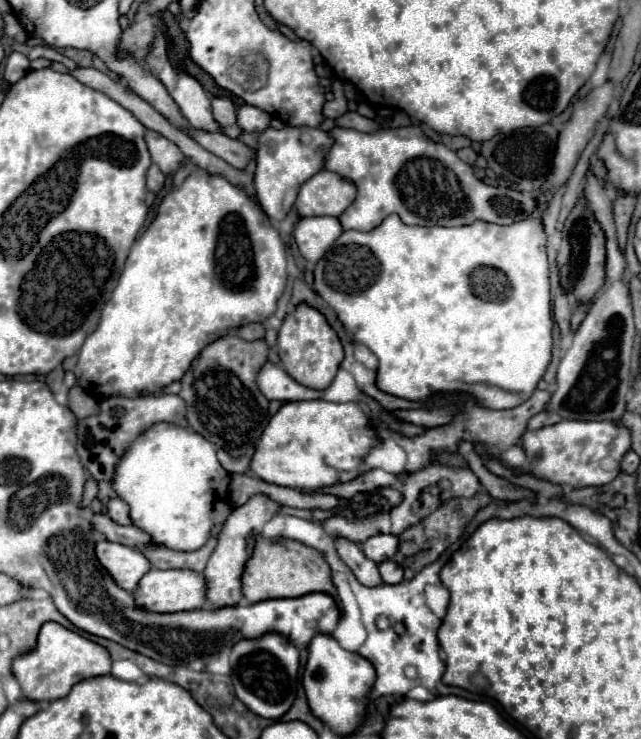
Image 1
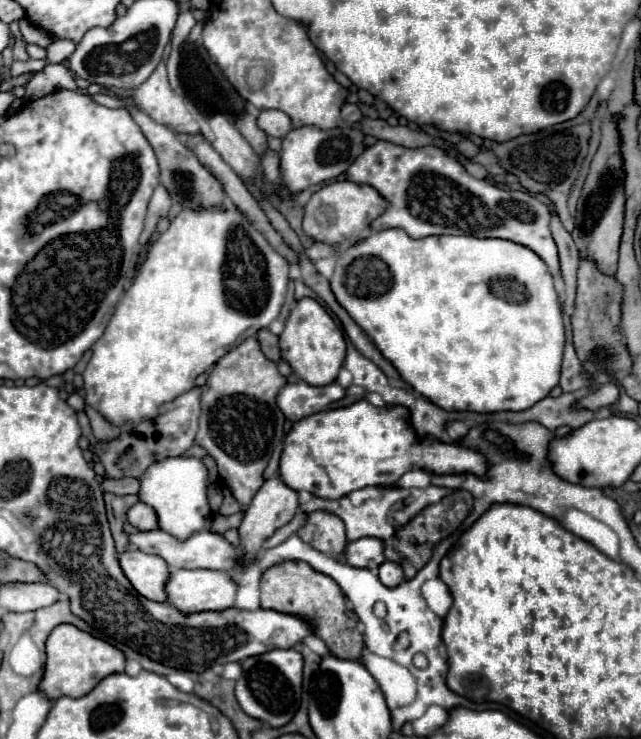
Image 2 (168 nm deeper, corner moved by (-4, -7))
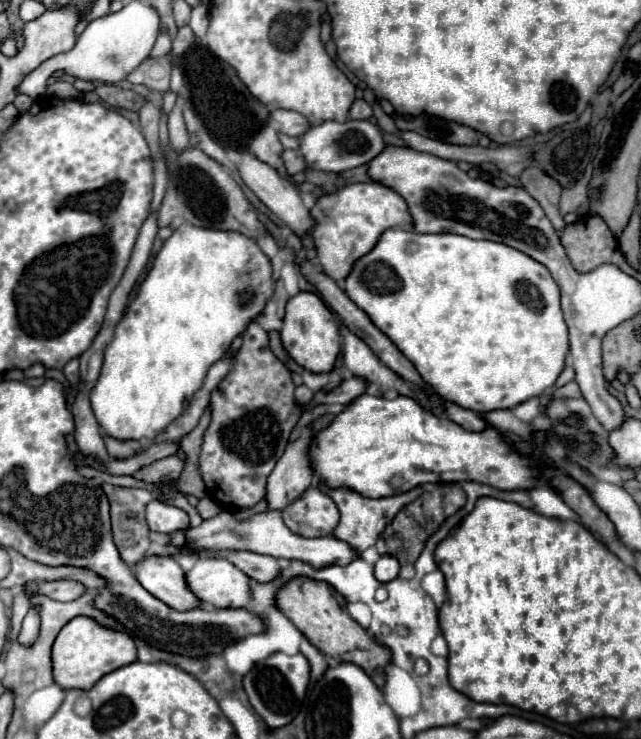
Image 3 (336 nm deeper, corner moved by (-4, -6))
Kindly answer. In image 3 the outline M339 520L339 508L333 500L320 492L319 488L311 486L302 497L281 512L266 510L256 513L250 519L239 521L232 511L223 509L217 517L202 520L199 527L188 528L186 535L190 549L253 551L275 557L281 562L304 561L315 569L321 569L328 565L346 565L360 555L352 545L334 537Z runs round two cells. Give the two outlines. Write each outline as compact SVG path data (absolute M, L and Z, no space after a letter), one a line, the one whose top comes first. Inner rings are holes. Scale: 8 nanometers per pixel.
M314 486L280 513L291 532L306 538L334 536L340 520L337 505Z
M223 509L217 517L202 520L199 527L188 528L186 535L190 549L253 551L253 553L275 557L281 562L288 560L304 561L314 566L315 569L328 567L328 565L346 565L351 561L355 561L360 555L352 545L349 545L346 541L341 541L341 539L336 539L334 536L300 537L284 525L282 514L279 511L266 510L256 513L250 519L239 521L235 519L232 511Z

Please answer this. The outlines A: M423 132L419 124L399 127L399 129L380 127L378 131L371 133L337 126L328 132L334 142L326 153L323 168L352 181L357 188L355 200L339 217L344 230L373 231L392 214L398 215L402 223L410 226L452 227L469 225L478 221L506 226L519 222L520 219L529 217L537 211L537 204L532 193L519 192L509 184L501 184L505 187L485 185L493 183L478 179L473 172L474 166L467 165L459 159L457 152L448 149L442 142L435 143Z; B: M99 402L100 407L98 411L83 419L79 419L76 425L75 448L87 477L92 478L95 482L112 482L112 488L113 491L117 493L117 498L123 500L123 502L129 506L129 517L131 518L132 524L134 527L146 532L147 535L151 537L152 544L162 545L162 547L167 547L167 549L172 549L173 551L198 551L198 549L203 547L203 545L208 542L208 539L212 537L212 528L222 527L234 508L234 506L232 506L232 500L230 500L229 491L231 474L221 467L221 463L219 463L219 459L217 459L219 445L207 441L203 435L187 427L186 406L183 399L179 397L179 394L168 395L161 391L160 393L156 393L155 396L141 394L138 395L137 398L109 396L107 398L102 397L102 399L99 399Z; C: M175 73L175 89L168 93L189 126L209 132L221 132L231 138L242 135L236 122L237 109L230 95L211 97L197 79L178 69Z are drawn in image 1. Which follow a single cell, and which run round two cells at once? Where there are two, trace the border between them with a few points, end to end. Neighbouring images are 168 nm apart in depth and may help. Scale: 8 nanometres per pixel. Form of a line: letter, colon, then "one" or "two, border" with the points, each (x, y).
A: one
B: two, border (186, 426), (160, 421), (143, 430), (118, 459), (112, 481)
C: two, border (211, 97), (209, 102), (212, 118), (220, 131)

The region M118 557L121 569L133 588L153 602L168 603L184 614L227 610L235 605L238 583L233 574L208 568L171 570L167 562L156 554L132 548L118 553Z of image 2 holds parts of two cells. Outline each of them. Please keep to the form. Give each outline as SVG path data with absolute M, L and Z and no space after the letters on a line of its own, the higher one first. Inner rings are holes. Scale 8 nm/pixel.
M132 548L118 553L118 557L125 576L141 596L153 602L168 603L166 585L171 568L163 558Z
M208 568L171 570L166 585L168 604L175 606L175 609L181 610L184 614L232 608L236 602L237 591L238 583L233 574Z

